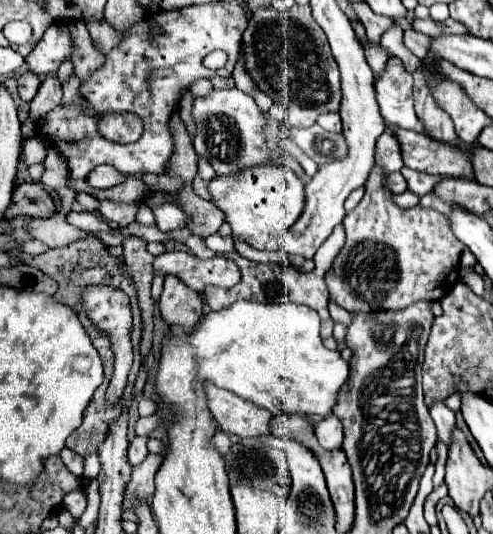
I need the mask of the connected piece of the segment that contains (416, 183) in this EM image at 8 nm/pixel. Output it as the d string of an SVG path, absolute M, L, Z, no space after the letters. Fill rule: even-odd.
M403 167L401 173L409 185L411 191L415 191L419 197L429 193L433 189L433 185L439 181L439 177L433 177L433 175L427 175L427 173L417 173L413 169L407 169Z

